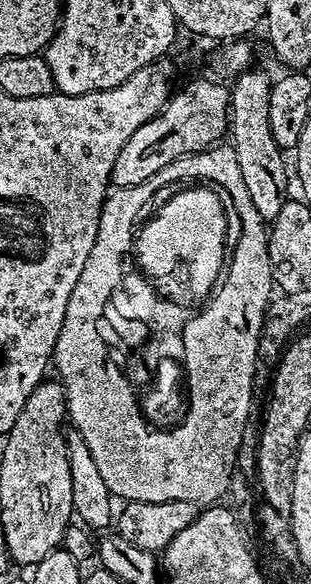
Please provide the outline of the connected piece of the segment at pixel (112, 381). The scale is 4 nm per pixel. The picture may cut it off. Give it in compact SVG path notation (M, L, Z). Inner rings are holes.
M213 145L202 152L194 152L191 155L183 155L183 157L176 159L175 163L164 165L162 169L158 169L158 173L152 174L146 181L139 183L136 186L124 186L113 188L108 195L105 196L105 201L100 209L99 224L97 225L97 233L95 234L95 241L86 261L82 267L78 282L71 290L70 299L66 303L66 310L62 319L61 332L58 335L58 341L55 343L53 351L53 364L58 373L59 382L64 387L65 410L67 418L70 420L71 426L80 431L81 437L85 439L86 445L89 446L90 453L93 454L93 459L98 465L98 471L108 489L113 496L121 498L123 501L172 501L174 499L182 499L195 503L197 505L212 505L217 501L223 500L228 493L228 482L232 476L232 468L236 465L236 454L238 453L238 445L242 441L242 429L250 422L248 415L252 411L252 391L254 392L254 380L256 378L256 354L258 347L252 347L252 339L258 339L260 336L260 326L264 320L264 311L268 308L268 300L273 298L274 287L264 287L264 279L273 279L272 271L264 271L264 262L268 260L268 233L266 230L265 220L260 218L258 209L254 209L254 201L250 201L250 193L246 193L246 185L242 181L242 173L238 170L238 157L234 157L234 149L230 145ZM182 179L204 179L206 181L214 181L217 183L217 188L220 191L232 194L232 199L236 199L236 207L240 207L240 215L244 215L244 243L240 243L240 251L236 251L236 271L232 271L232 279L236 279L236 283L228 283L228 291L224 291L224 295L213 294L207 300L207 303L212 307L212 311L201 310L199 314L204 318L204 327L208 327L208 331L196 331L196 343L192 343L192 327L184 327L184 331L188 334L188 339L182 344L182 351L184 351L184 359L182 358L182 367L186 372L186 410L183 412L182 418L175 424L177 425L173 431L164 431L168 429L153 429L148 420L142 414L141 404L138 402L138 395L132 392L132 387L128 384L128 379L123 374L125 373L121 368L114 365L107 365L102 361L102 345L98 336L95 333L94 319L98 316L103 301L106 300L112 291L117 290L121 286L120 283L120 266L124 263L124 254L128 255L133 250L133 240L136 231L134 223L143 211L146 203L156 194L160 189L168 186L174 181ZM240 267L248 267L248 271L244 271L244 275L240 275ZM212 327L248 327L248 331L212 331ZM228 339L240 339L240 343L248 343L248 347L236 347L236 343L232 343L232 347L228 347Z

